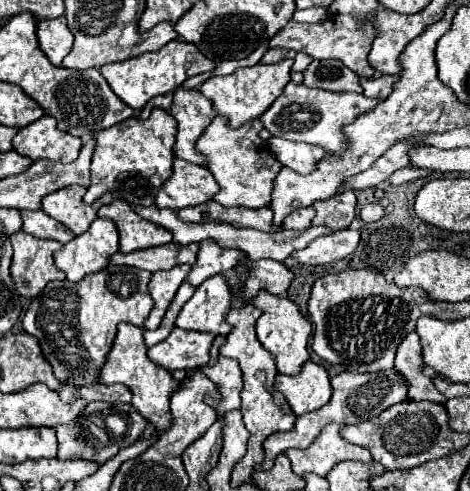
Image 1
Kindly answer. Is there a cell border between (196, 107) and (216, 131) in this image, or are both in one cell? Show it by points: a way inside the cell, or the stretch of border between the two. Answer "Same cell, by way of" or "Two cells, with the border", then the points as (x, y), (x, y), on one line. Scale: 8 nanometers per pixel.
Two cells, with the border (205, 165), (205, 157), (195, 150), (195, 144), (202, 136), (205, 128), (217, 116)

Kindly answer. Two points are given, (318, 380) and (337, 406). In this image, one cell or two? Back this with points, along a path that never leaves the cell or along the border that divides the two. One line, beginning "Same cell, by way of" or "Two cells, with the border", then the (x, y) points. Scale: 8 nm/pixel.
Two cells, with the border (297, 418), (321, 409), (330, 401), (332, 398), (330, 378)

